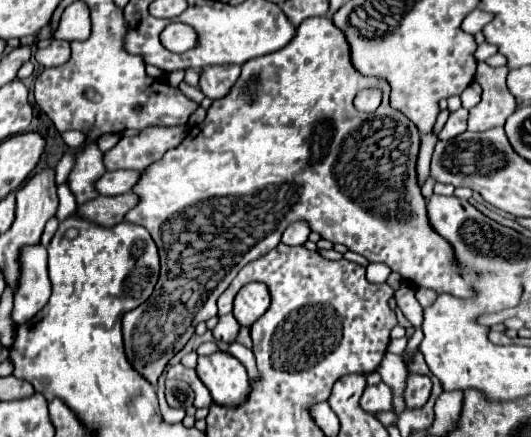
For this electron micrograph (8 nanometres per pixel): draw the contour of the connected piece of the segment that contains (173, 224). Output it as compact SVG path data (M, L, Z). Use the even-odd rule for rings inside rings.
M323 16L307 18L307 22L301 22L293 40L285 48L245 62L241 76L235 82L235 86L231 88L231 92L223 100L215 100L211 104L211 108L207 110L207 118L201 124L197 124L195 128L191 128L187 138L179 146L167 150L167 154L163 154L163 158L159 162L153 162L151 166L147 166L147 170L143 172L143 178L139 178L139 182L135 184L133 194L139 194L139 206L129 210L125 220L145 226L149 230L151 238L155 240L155 244L159 248L161 276L159 276L159 282L157 282L151 298L123 316L125 352L127 352L127 358L133 364L133 368L137 372L141 372L155 386L157 378L161 376L161 372L165 370L165 366L173 358L173 354L179 352L187 344L187 340L193 336L195 326L201 320L209 320L211 316L217 314L215 302L223 294L223 290L231 284L231 280L239 274L239 270L245 264L249 264L251 260L257 260L257 258L265 256L269 250L273 250L281 242L283 230L293 222L307 222L311 232L317 232L331 242L345 244L351 252L365 256L369 262L385 262L393 272L401 274L401 278L405 282L409 282L413 288L429 288L429 290L435 290L437 294L447 292L457 298L475 298L475 288L467 282L465 274L461 274L459 262L455 262L455 252L451 250L451 244L443 236L435 234L435 230L427 218L427 202L421 194L421 184L417 180L417 168L415 168L417 154L419 154L419 130L405 114L401 114L389 106L389 84L385 80L361 76L353 68L353 64L349 60L349 46L345 42L345 36L343 36L343 32L339 32L339 28L333 26L331 20L327 20ZM365 88L379 88L383 92L381 106L371 114L359 112L353 104L357 92L361 92Z

